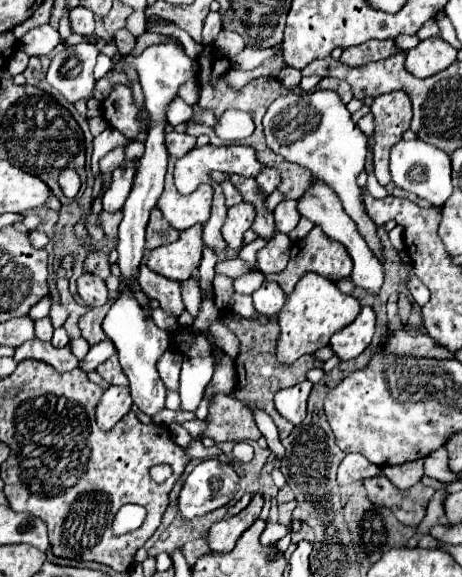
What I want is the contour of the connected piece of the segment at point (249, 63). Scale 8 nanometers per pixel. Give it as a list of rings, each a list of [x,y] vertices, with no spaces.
[[[282,43],[268,49],[245,47],[240,53],[234,56],[231,62],[231,69],[252,70],[258,67],[265,59],[268,59],[276,52],[282,50]]]

